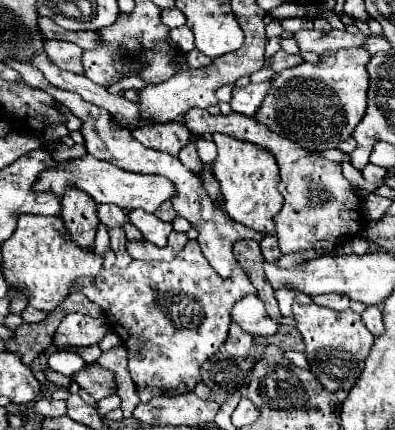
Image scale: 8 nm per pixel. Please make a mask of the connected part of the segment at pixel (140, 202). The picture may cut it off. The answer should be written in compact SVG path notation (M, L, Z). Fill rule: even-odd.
M88 153L80 159L58 163L54 169L46 169L34 185L36 191L52 191L56 195L64 195L64 191L68 187L86 191L96 203L118 205L124 211L132 211L132 209L140 207L146 213L154 213L164 201L168 201L176 195L174 183L162 175L144 175L144 173L124 171L124 169L120 169L108 161L100 161Z

